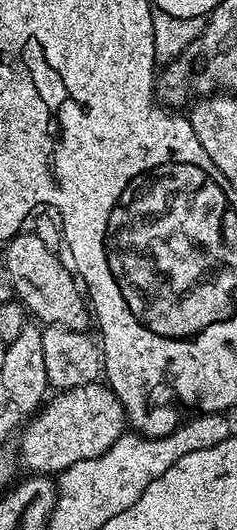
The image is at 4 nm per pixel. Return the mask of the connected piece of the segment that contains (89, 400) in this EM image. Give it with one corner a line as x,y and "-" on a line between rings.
98,380
79,388
62,390
52,396
54,398
50,397
24,423
20,431
21,462
29,469
26,471
30,475
60,475
62,470
71,468
71,464
79,464
79,460
103,456
103,452
107,452
107,448
111,448
111,444
115,444
115,440
126,433
123,404
104,381

